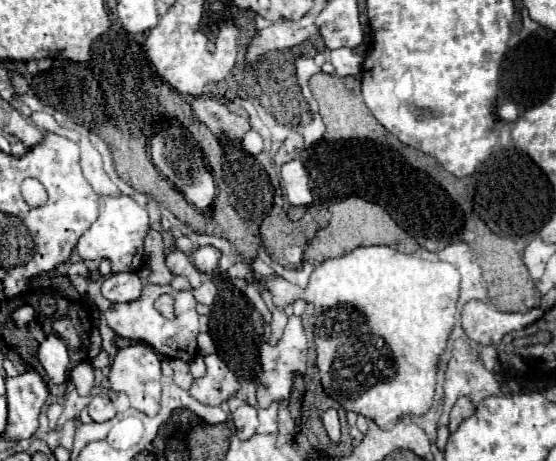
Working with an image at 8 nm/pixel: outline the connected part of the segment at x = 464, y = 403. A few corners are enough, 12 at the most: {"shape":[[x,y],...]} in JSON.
{"shape":[[458,398],[450,412],[448,430],[454,432],[474,414],[470,398]]}

